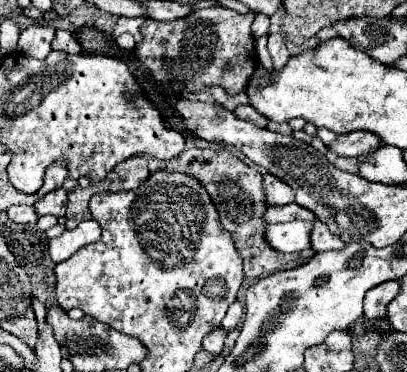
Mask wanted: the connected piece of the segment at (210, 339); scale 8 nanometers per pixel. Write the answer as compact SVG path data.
M215 328L209 336L205 336L203 340L203 350L211 356L221 356L221 350L223 350L223 340L225 340L225 332Z

